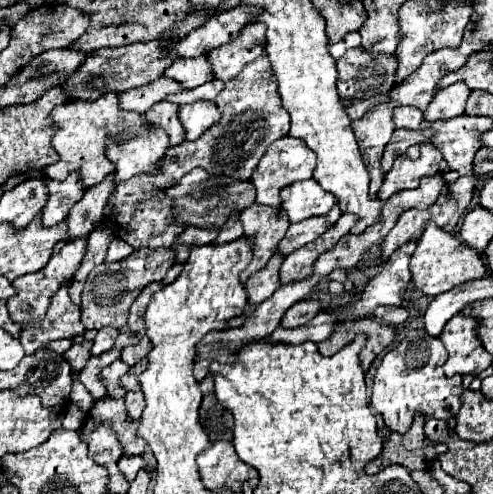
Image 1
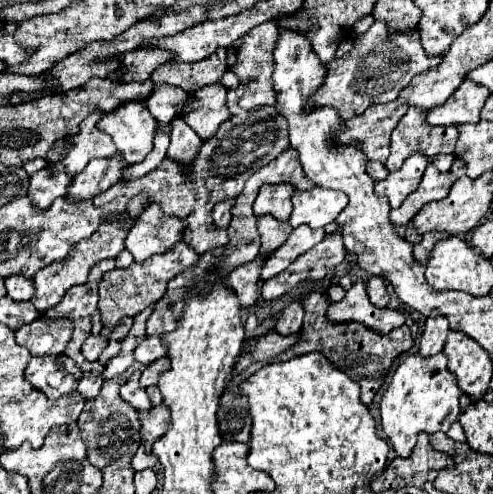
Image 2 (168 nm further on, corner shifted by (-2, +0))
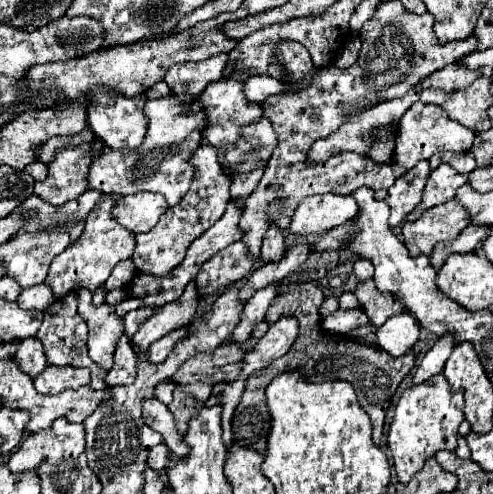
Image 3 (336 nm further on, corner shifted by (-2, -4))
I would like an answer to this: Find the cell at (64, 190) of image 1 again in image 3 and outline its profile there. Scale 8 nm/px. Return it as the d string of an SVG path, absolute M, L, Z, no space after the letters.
M170 94L166 98L148 100L144 106L144 112L148 116L148 132L140 148L136 150L106 150L96 162L92 162L88 172L88 188L98 190L104 194L134 194L140 190L158 192L166 198L168 206L176 206L180 198L188 192L188 186L192 182L192 166L188 166L188 158L192 156L192 150L196 150L196 142L202 138L204 130L204 112L200 110L200 102L196 102L190 94Z

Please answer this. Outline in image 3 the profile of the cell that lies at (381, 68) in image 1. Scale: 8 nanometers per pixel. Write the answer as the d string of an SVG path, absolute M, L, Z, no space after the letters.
M380 2L374 18L366 24L372 26L366 26L362 30L362 48L358 60L344 70L336 66L316 68L302 44L292 40L276 42L274 58L282 62L284 70L284 76L280 80L284 84L296 84L310 78L310 84L304 90L286 90L262 102L264 116L272 122L274 132L278 134L278 146L272 152L260 184L248 196L240 218L240 230L244 230L242 242L248 246L248 256L252 260L260 258L262 236L268 224L264 210L270 200L286 200L284 216L278 220L280 228L286 230L294 208L302 202L304 196L326 192L350 194L352 190L356 190L356 186L380 190L394 184L396 176L390 164L376 164L358 154L334 154L326 162L308 162L308 150L318 138L328 138L344 122L348 122L352 114L362 114L364 110L368 110L368 102L386 102L406 96L408 90L412 90L432 72L460 60L476 48L476 38L472 36L458 42L448 42L448 46L440 46L436 42L436 36L432 34L432 16L408 14L404 6L400 6L400 2Z

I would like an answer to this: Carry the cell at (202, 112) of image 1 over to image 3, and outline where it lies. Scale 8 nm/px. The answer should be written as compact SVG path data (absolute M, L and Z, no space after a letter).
M222 78L220 82L208 84L198 100L200 100L202 110L206 114L206 128L202 130L202 140L216 146L220 152L226 144L234 144L238 140L238 128L240 126L258 122L262 118L260 104L246 100L246 96L242 94L242 82L238 82L238 80Z

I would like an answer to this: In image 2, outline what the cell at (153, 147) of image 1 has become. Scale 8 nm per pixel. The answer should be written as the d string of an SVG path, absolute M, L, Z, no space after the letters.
M140 100L122 102L116 110L104 114L96 126L112 136L116 148L132 164L142 162L154 148L156 118Z

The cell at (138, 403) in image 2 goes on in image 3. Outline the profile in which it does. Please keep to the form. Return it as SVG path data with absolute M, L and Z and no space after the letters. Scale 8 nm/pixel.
M144 398L142 400L142 416L144 422L162 434L162 438L166 440L164 444L168 446L172 458L180 458L180 454L184 454L184 442L180 442L180 434L176 434L176 426L172 422L172 414L170 410L156 398Z

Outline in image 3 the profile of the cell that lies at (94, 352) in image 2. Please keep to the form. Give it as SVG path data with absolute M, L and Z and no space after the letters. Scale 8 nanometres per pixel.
M76 290L78 314L88 324L88 356L104 370L112 368L112 350L124 332L124 320L114 314L114 308L106 302L100 306L90 304L90 290Z

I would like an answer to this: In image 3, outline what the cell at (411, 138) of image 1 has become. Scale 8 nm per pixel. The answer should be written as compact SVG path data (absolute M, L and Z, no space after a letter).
M414 102L408 112L400 118L398 136L396 136L396 150L394 150L394 164L410 170L418 160L430 158L436 152L466 152L474 142L474 132L452 122L446 118L448 114L436 104L422 104Z

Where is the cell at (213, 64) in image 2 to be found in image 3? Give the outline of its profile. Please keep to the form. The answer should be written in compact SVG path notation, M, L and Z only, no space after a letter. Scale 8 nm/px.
M216 54L200 64L194 62L176 64L166 72L164 82L170 86L172 94L198 96L208 84L222 80L226 62L228 62L228 54Z

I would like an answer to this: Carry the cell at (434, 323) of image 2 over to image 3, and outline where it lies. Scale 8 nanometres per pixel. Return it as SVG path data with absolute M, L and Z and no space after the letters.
M450 334L440 336L440 338L434 342L434 346L432 346L432 348L424 354L424 358L420 360L418 370L416 370L416 374L414 374L414 380L416 380L416 382L424 382L424 380L428 380L432 374L440 374L442 368L444 368L444 362L448 360L448 356L450 356L450 352L452 352L452 348L454 348L452 336L450 336Z

